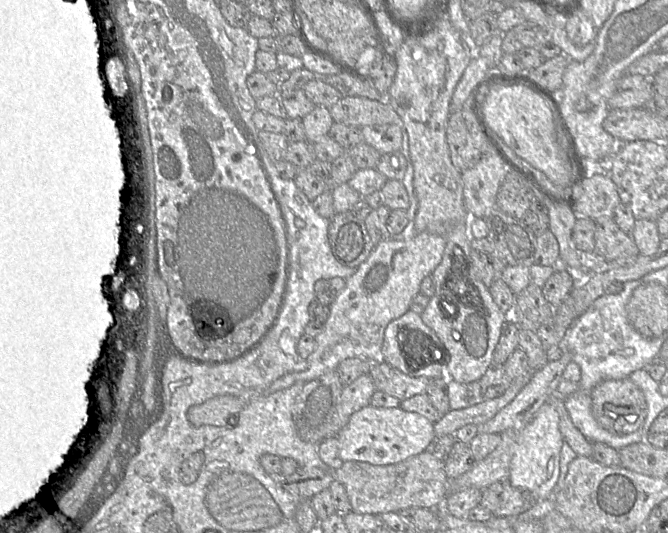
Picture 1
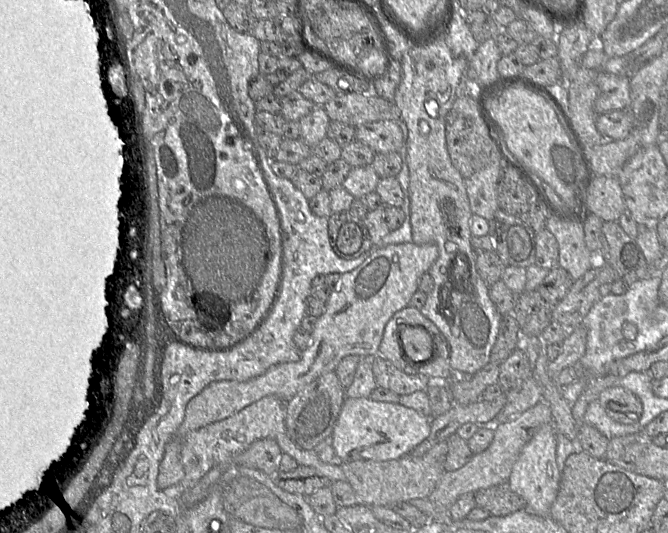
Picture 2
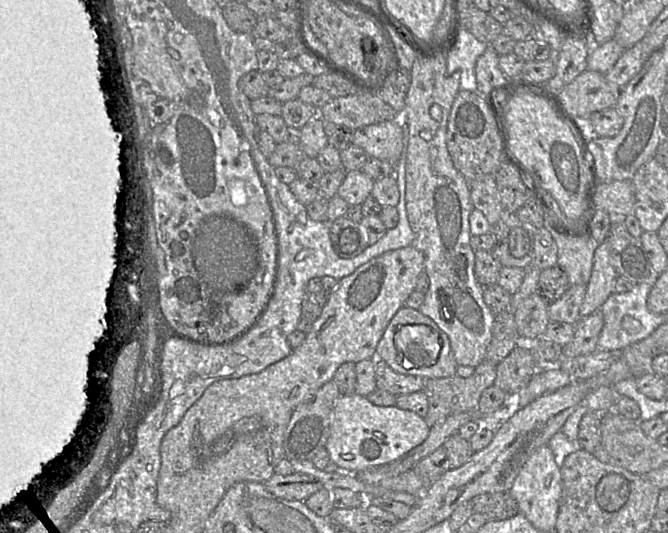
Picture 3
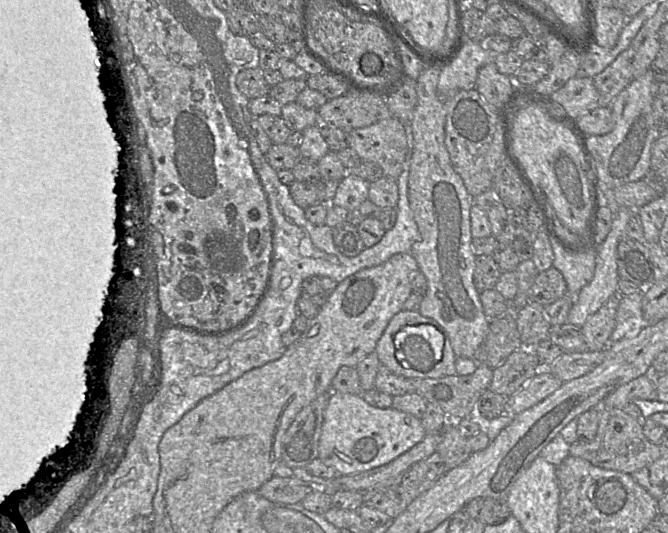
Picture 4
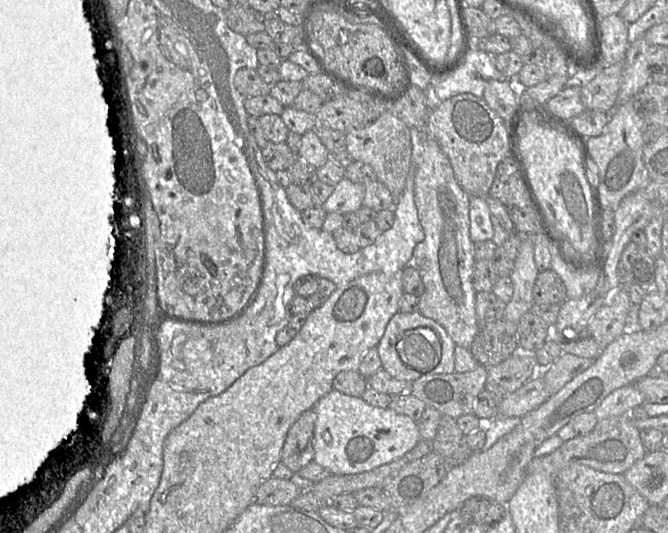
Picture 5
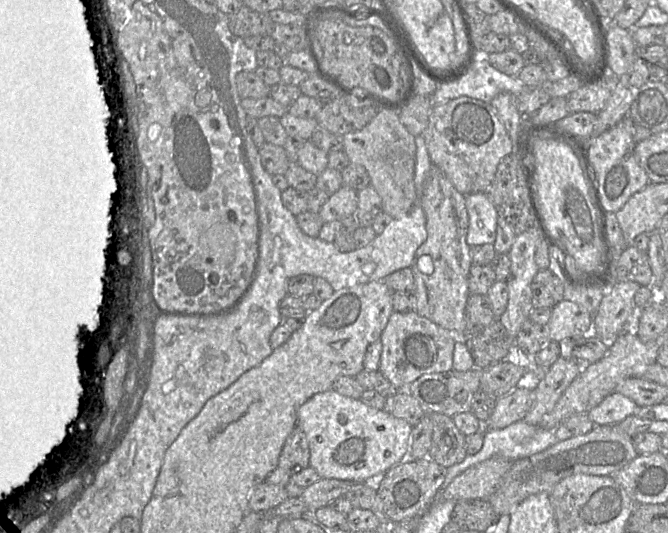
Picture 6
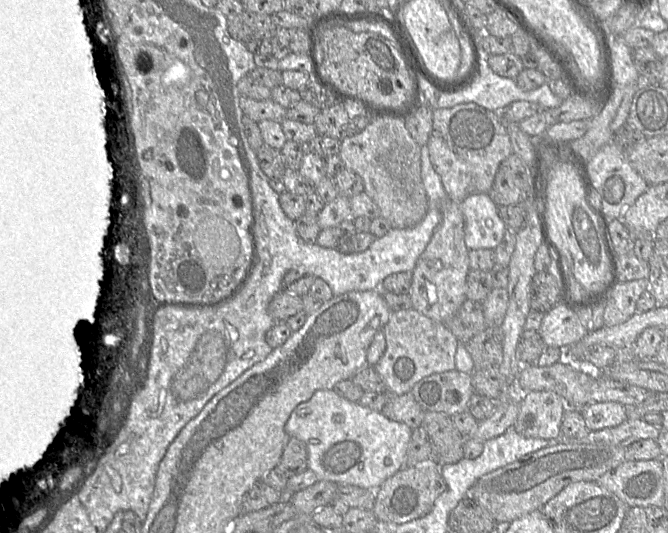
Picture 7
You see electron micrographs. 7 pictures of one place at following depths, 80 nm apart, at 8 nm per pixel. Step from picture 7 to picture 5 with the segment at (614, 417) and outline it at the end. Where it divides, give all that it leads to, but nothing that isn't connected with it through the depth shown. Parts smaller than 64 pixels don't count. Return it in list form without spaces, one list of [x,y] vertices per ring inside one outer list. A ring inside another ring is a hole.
[[[629,384],[610,393],[594,411],[598,420],[628,415],[629,411],[645,403],[643,394],[634,384]]]

